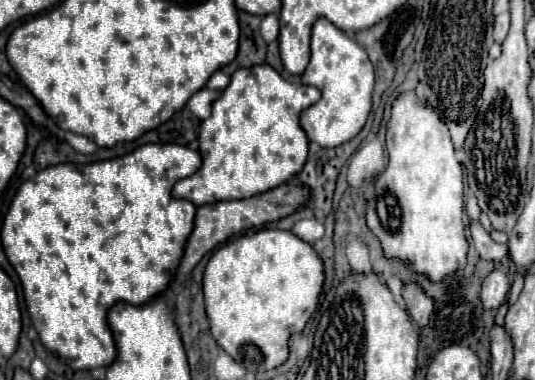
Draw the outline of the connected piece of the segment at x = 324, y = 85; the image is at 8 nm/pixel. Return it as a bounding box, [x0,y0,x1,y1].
[300,17,374,147]

